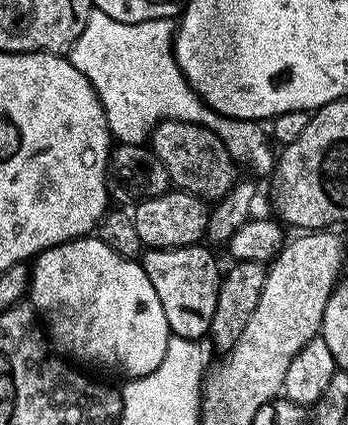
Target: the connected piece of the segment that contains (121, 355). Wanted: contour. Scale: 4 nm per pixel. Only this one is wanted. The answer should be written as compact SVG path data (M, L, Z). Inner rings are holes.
M90 235L40 252L34 257L29 271L29 303L46 325L45 335L58 355L70 358L76 365L88 364L122 378L153 374L153 370L161 366L165 346L172 338L171 327L165 322L161 298L157 298L157 290L153 290L153 282L149 282L149 274L145 274L138 259L109 250L105 242Z

